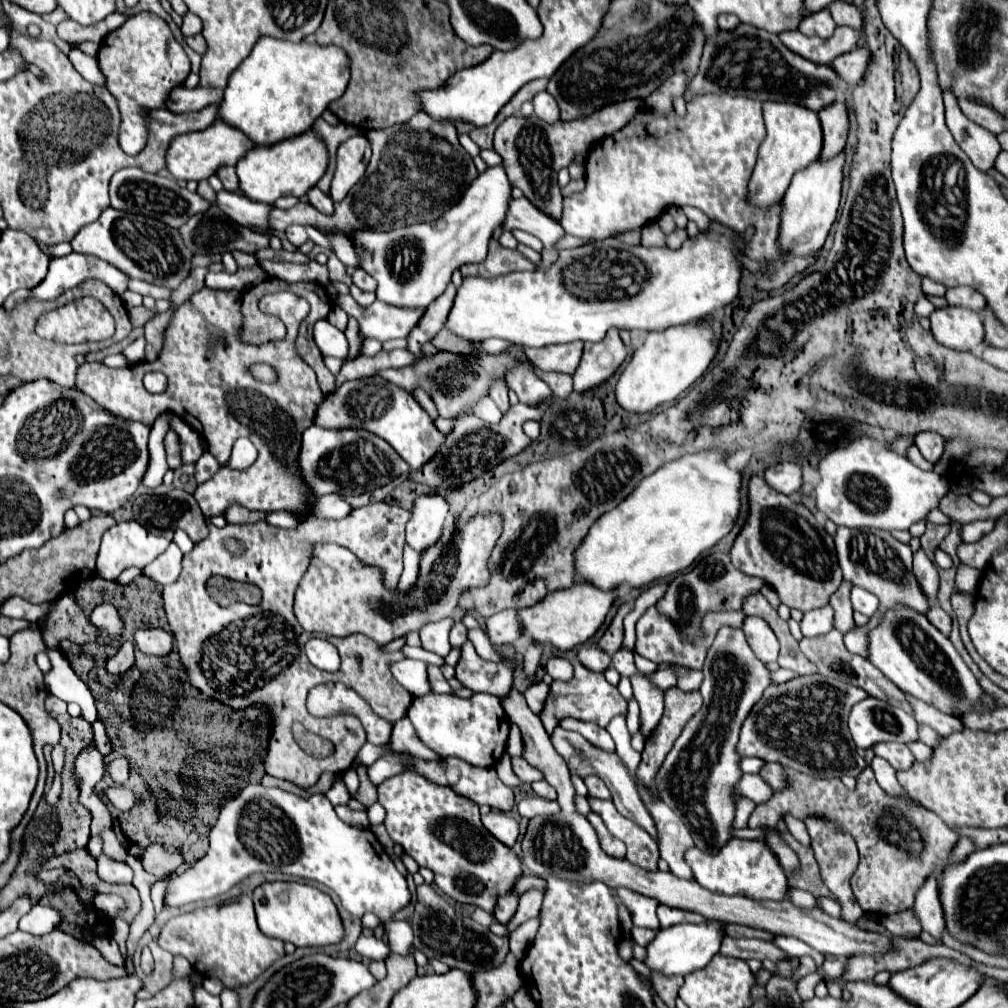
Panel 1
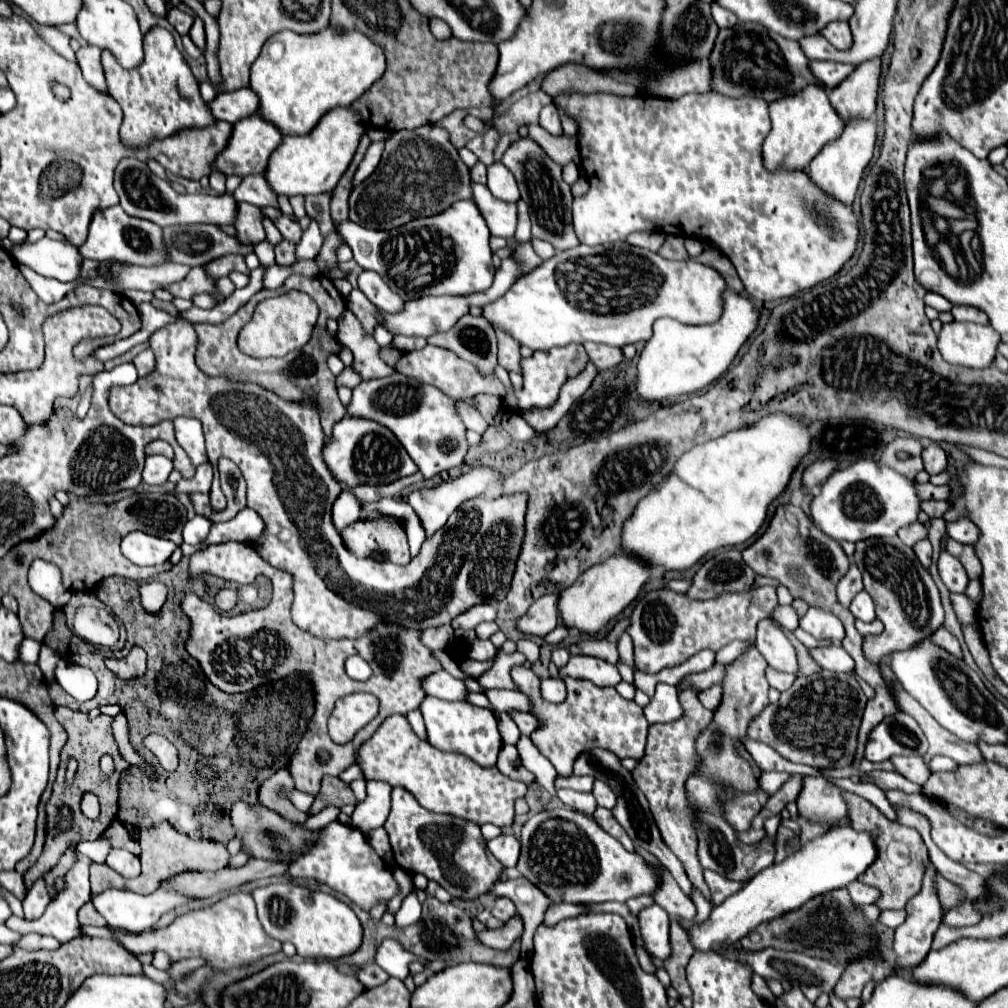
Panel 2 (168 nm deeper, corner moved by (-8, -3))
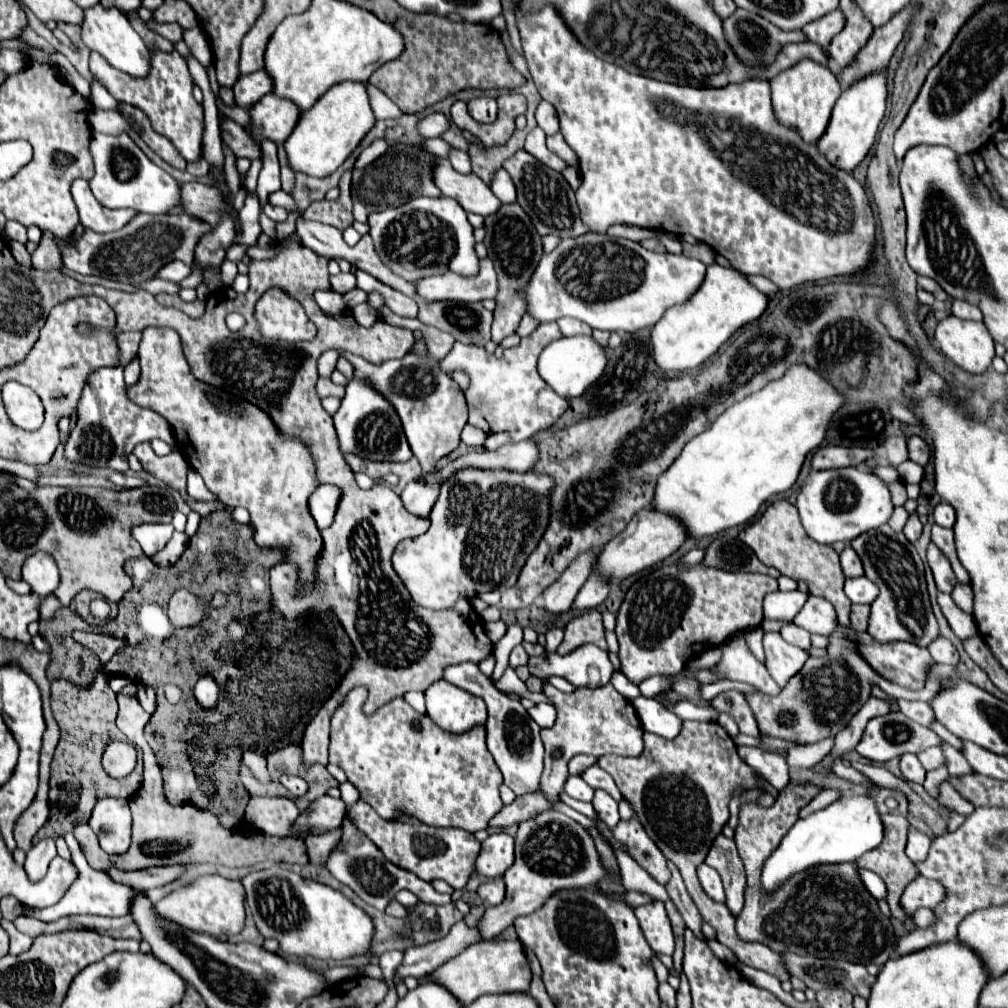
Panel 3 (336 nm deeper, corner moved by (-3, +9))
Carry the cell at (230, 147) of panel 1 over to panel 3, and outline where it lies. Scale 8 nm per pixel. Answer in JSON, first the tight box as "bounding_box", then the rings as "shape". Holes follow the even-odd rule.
{"bounding_box":[249,94,301,142],"shape":[[[277,94],[263,96],[255,106],[251,106],[249,112],[253,118],[251,136],[257,142],[261,142],[263,138],[269,138],[273,142],[285,142],[301,114],[299,106],[287,102],[285,98],[279,98]]]}

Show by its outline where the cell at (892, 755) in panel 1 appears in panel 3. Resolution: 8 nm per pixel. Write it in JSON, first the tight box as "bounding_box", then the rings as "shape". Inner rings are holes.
{"bounding_box":[901,754,925,784],"shape":[[[903,754],[901,756],[901,772],[907,778],[907,782],[923,784],[923,780],[925,780],[925,768],[921,766],[921,762],[917,760],[915,754]]]}

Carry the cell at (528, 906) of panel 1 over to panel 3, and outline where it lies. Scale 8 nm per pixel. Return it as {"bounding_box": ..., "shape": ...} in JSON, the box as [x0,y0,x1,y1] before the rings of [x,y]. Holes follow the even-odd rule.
{"bounding_box":[395,922,481,980],"shape":[[[457,922],[451,928],[451,932],[439,942],[431,942],[427,946],[411,946],[403,956],[403,962],[395,970],[395,976],[399,976],[401,980],[407,976],[415,976],[415,978],[429,976],[469,944],[481,942],[479,938],[481,938],[479,930],[467,928],[465,922]]]}

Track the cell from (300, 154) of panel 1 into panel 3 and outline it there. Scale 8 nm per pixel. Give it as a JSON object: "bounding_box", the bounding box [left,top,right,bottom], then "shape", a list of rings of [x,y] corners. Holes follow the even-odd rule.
{"bounding_box":[285,82,375,176],"shape":[[[341,82],[335,84],[327,94],[323,94],[313,108],[305,110],[295,126],[293,134],[285,142],[291,170],[305,172],[309,176],[329,176],[333,174],[347,156],[359,146],[363,136],[375,126],[375,116],[369,106],[367,86],[361,82]]]}

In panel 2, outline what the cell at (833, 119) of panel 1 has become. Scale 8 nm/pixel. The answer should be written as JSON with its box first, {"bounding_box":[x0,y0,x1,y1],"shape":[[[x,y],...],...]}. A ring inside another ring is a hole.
{"bounding_box":[828,58,880,124],"shape":[[[874,58],[856,66],[856,70],[842,84],[828,90],[828,100],[840,114],[844,124],[848,124],[848,120],[860,120],[874,114],[878,96],[878,74],[880,58]]]}

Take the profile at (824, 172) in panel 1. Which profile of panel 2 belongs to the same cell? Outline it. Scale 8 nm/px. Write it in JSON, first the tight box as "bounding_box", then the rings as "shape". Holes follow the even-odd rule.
{"bounding_box":[808,120,876,204],"shape":[[[854,120],[848,122],[842,136],[828,146],[810,162],[808,166],[808,176],[812,178],[814,186],[820,186],[824,194],[830,194],[830,198],[836,198],[838,202],[852,204],[862,172],[868,166],[872,152],[874,152],[874,142],[876,142],[876,124],[874,120]]]}

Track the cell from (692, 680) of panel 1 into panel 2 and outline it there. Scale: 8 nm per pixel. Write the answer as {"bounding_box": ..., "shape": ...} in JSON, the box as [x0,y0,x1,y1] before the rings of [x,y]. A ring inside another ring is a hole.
{"bounding_box":[698,684,722,710],"shape":[[[714,684],[714,686],[706,688],[706,690],[702,690],[702,692],[698,694],[698,700],[700,700],[708,710],[714,710],[714,708],[718,706],[718,702],[720,702],[720,694],[722,694],[722,688],[720,688],[718,684]]]}

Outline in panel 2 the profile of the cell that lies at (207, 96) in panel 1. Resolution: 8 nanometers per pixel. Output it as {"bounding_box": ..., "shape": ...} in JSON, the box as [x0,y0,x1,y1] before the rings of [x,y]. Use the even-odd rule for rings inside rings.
{"bounding_box":[206,88,258,124],"shape":[[[240,88],[234,92],[220,92],[212,102],[206,104],[216,120],[226,120],[230,124],[252,116],[258,110],[258,98],[250,88]]]}

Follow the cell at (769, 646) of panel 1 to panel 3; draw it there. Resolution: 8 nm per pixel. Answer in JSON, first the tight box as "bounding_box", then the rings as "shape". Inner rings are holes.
{"bounding_box":[763,632,807,688],"shape":[[[767,632],[763,638],[765,644],[765,656],[767,656],[767,670],[773,676],[773,680],[779,684],[779,688],[787,686],[787,682],[803,668],[803,662],[807,662],[807,652],[803,652],[797,646],[787,644],[781,634]]]}

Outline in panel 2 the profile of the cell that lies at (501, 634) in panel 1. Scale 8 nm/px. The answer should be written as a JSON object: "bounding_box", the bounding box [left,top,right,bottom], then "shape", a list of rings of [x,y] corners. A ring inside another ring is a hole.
{"bounding_box":[516,594,558,636],"shape":[[[546,594],[538,598],[528,614],[516,620],[516,628],[526,636],[546,636],[558,626],[558,612],[556,612],[558,594]]]}

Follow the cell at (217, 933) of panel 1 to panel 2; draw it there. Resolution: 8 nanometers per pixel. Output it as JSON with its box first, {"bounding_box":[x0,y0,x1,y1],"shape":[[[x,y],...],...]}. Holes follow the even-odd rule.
{"bounding_box":[118,894,282,972],"shape":[[[230,894],[228,900],[224,898],[210,908],[192,910],[184,916],[178,916],[166,928],[146,930],[138,936],[118,934],[118,938],[120,938],[122,946],[134,954],[164,950],[176,962],[182,958],[204,958],[214,970],[220,970],[220,972],[248,966],[264,956],[270,956],[270,954],[276,954],[282,950],[280,942],[276,942],[264,934],[264,930],[258,922],[258,916],[256,916],[252,896],[246,896],[246,894]]]}

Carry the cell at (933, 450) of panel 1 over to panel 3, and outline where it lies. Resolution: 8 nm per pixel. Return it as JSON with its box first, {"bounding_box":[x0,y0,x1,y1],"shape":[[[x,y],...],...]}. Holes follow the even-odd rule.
{"bounding_box":[907,436,931,466],"shape":[[[909,436],[907,438],[907,452],[909,452],[909,460],[913,460],[919,466],[925,466],[931,458],[925,440],[919,438],[919,436]]]}

